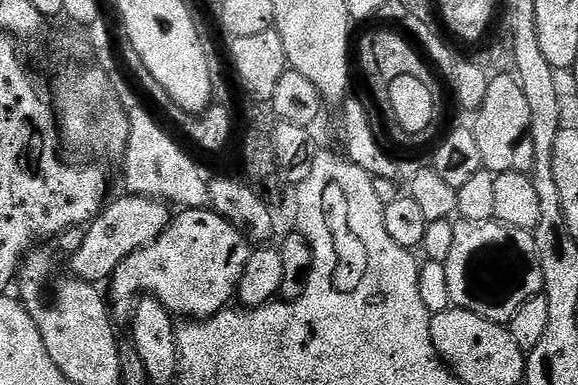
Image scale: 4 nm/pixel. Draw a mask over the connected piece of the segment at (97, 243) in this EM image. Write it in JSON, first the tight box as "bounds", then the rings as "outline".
{"bounds":[68,194,171,284],"outline":[[[128,194],[113,201],[102,209],[97,217],[90,221],[84,234],[83,247],[70,255],[68,271],[77,279],[92,284],[108,281],[123,258],[135,250],[149,245],[163,232],[171,219],[170,207],[164,201],[149,199],[146,196]]]}

